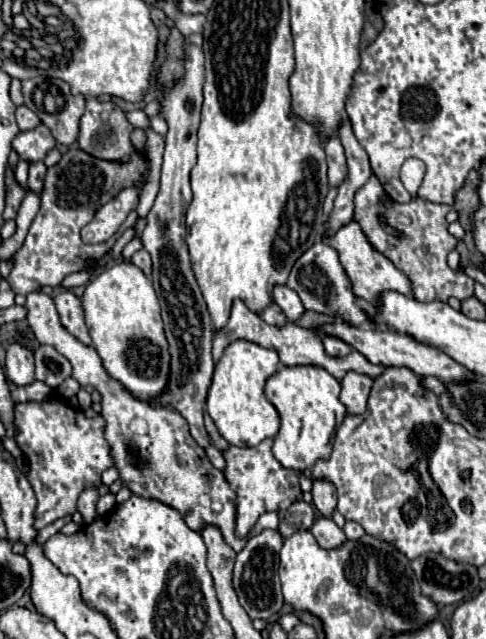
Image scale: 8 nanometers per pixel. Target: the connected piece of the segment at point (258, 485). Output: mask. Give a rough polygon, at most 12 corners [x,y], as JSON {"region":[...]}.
{"region":[[273,440],[223,450],[237,494],[235,536],[261,514],[301,496],[295,470],[271,454]]}

